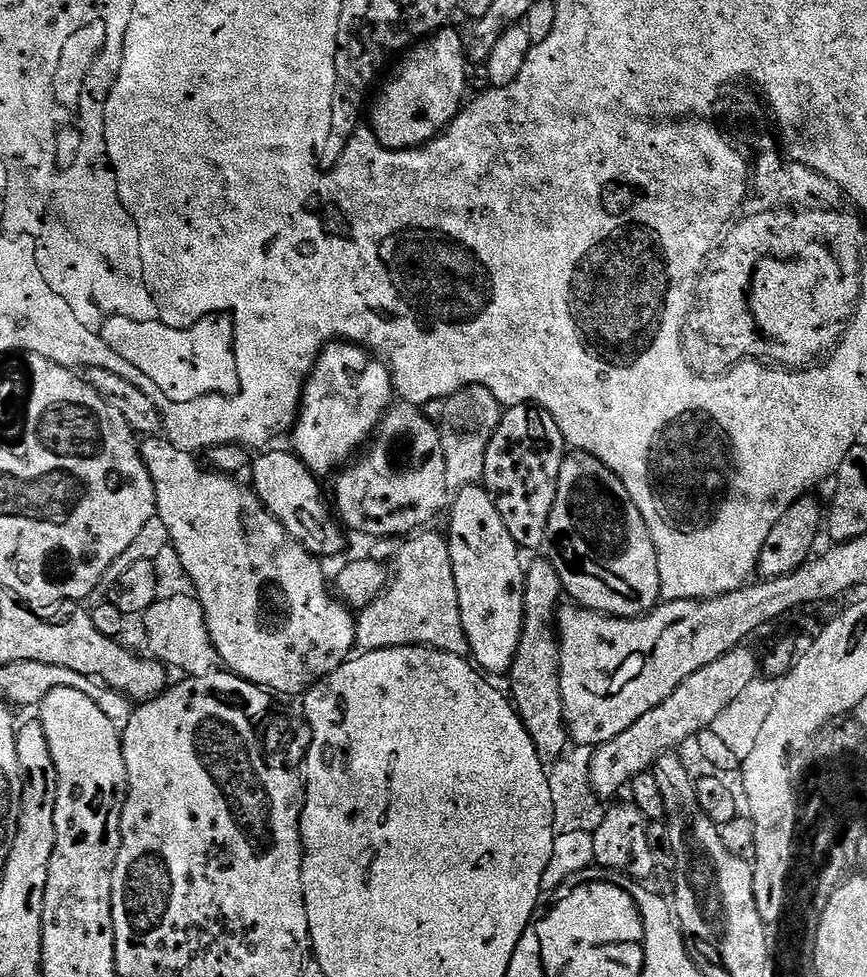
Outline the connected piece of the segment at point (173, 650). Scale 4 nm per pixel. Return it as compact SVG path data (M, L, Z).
M174 596L168 599L157 599L142 616L147 634L147 651L162 664L169 667L180 668L181 673L188 676L201 676L215 671L220 665L220 655L206 626L205 612L202 610L200 600L195 596Z

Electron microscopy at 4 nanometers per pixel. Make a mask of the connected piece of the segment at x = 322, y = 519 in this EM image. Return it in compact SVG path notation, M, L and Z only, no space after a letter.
M272 450L261 451L259 455L251 461L250 465L250 473L252 472L250 484L256 495L260 497L260 503L263 504L264 507L279 520L285 530L291 534L299 544L303 544L313 556L325 558L324 556L338 555L344 548L344 535L346 535L346 532L342 527L341 521L337 519L333 509L330 507L329 497L328 500L324 497L324 492L320 489L321 481L318 479L316 473L311 472L311 470L301 462L300 457L296 455L295 451L268 451Z

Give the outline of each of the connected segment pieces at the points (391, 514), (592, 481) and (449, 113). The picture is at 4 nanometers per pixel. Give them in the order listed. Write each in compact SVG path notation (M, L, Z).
M403 402L393 403L392 407L385 412L380 420L380 425L377 426L372 434L372 439L368 441L366 447L349 463L347 466L339 469L336 480L336 500L334 496L334 508L338 513L339 519L342 521L345 529L353 528L356 532L361 532L364 536L400 536L405 534L415 533L417 530L423 529L440 511L447 509L450 504L450 489L446 482L446 454L442 452L442 438L440 437L440 429L437 421L432 420L428 416L423 416L421 409L414 404L406 404Z
M589 452L565 455L558 478L558 494L546 530L546 558L560 575L563 591L577 605L609 616L643 616L661 603L656 543L626 486L598 458Z
M452 26L439 28L431 36L425 36L423 40L413 44L393 64L396 65L393 66L392 73L390 73L390 68L379 85L381 88L380 93L376 96L376 101L373 104L371 101L370 104L370 112L372 108L372 121L370 121L372 133L375 134L382 146L395 152L401 152L407 148L423 148L424 145L430 143L432 139L447 129L466 103L466 97L469 95L467 92L470 61L465 37L463 35L460 37L452 29Z

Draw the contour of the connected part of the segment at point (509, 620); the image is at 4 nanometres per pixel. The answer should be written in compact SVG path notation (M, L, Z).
M473 486L459 489L451 501L451 512L452 517L448 520L446 535L450 546L450 562L454 566L454 582L458 586L458 606L462 610L462 630L466 630L468 651L471 659L485 673L511 673L512 663L516 660L520 635L524 629L526 564L525 561L520 561L522 549L514 542L514 538L510 538L510 530L506 522L502 522L502 514L498 514L498 506L494 506L487 488Z

